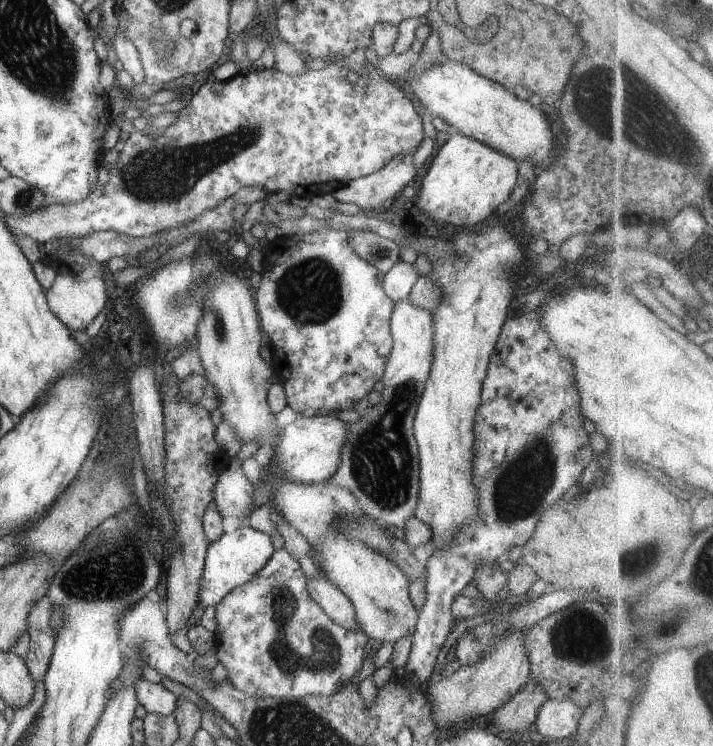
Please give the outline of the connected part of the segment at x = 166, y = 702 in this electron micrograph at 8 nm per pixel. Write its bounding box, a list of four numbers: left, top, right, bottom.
[135,678,177,715]

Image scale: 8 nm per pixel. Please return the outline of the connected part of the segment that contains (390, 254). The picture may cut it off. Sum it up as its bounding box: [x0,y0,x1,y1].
[349,231,401,276]

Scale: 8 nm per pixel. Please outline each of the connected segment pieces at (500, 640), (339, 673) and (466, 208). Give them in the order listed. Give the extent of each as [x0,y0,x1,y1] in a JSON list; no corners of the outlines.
[[427,630,531,730],[214,549,369,697],[414,132,519,229]]

